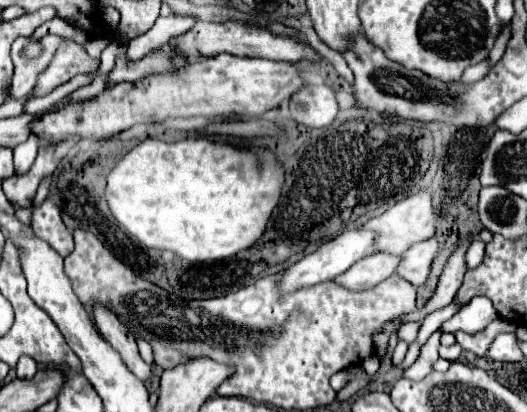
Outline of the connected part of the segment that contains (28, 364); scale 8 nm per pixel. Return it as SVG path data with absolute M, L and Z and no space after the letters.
M20 356L16 370L18 370L18 378L32 378L36 374L36 370L38 370L38 364L30 356Z

